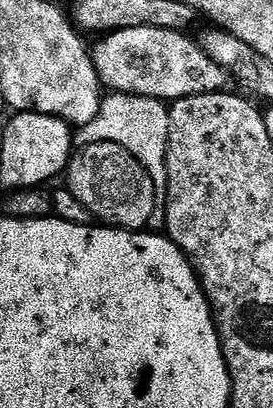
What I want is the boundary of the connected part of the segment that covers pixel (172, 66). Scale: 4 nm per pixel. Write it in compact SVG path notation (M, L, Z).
M120 29L109 32L92 47L94 68L103 88L119 95L173 101L221 91L227 85L227 71L209 59L208 53L189 34L168 29Z

